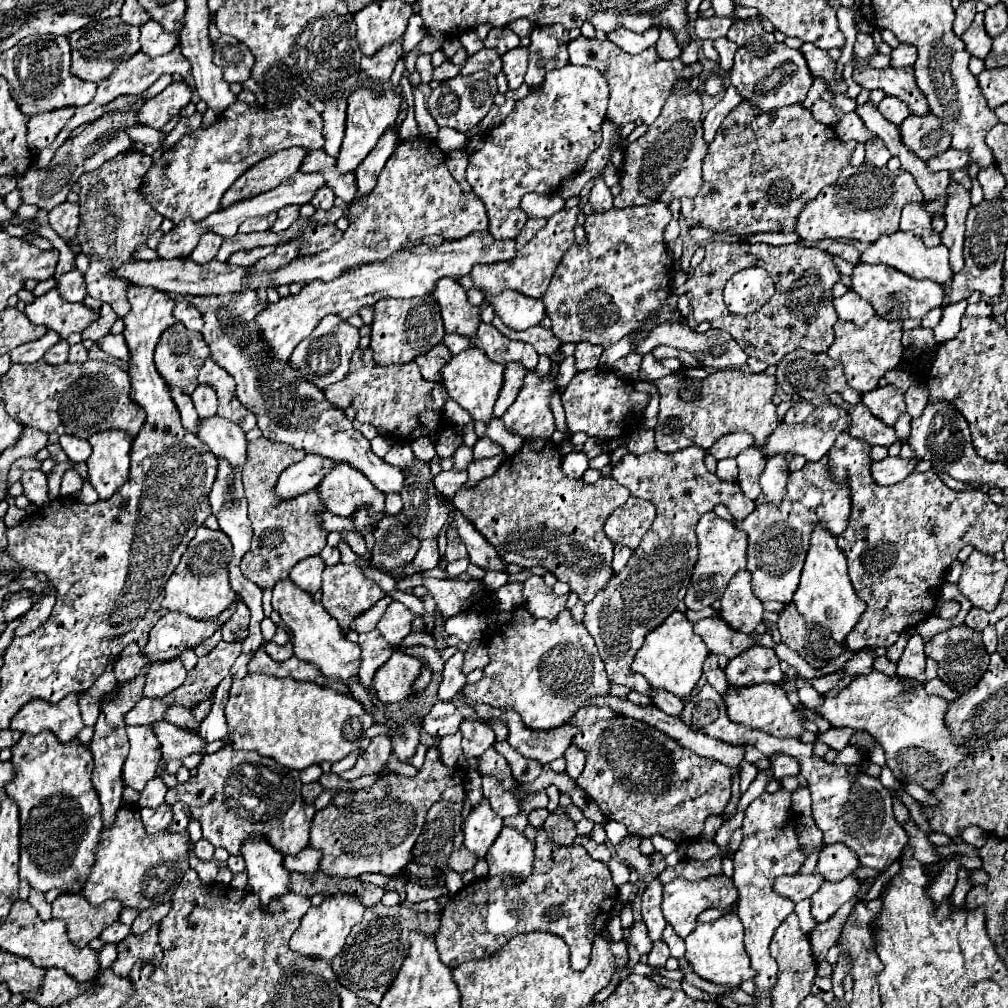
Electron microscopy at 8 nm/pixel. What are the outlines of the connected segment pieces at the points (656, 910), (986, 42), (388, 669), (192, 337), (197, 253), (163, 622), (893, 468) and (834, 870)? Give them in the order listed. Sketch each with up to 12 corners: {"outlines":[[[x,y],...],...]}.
{"outlines":[[[653,879],[643,891],[641,915],[649,939],[661,941],[663,885]],[[983,13],[961,35],[979,59],[991,51],[991,37],[983,27]],[[395,649],[375,671],[379,701],[411,697],[421,661]],[[181,323],[155,349],[159,375],[187,395],[209,347]],[[207,233],[199,239],[191,259],[209,263],[215,257],[221,235]],[[241,597],[213,621],[165,613],[143,649],[149,663],[173,659],[211,637]],[[885,457],[871,465],[879,485],[905,481],[919,459]],[[843,843],[825,845],[817,873],[841,881],[859,867]]]}

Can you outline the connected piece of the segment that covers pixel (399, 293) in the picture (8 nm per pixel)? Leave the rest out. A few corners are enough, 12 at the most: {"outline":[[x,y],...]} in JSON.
{"outline":[[469,235],[315,281],[257,313],[287,361],[319,321],[383,297],[423,297],[441,277],[515,257],[515,240]]}

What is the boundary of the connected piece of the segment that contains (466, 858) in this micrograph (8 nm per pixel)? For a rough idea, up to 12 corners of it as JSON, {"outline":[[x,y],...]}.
{"outline":[[463,833],[453,839],[449,867],[457,873],[473,869],[475,855],[463,849]]}

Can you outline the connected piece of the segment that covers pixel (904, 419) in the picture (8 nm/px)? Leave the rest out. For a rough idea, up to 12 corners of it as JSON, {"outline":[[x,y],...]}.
{"outline":[[907,413],[895,423],[899,439],[909,439],[911,417]]}

